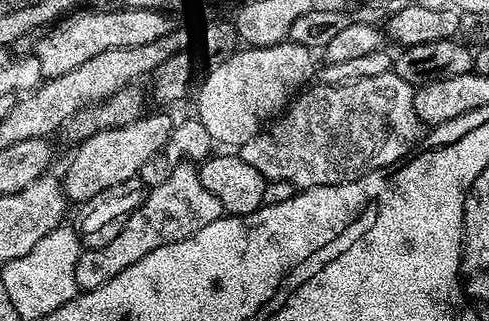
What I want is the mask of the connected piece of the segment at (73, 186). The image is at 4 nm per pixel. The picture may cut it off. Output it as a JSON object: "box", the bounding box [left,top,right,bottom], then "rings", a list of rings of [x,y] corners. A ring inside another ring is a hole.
{"box":[63,112,174,206],"rings":[[[161,112],[142,115],[140,120],[132,120],[127,126],[99,130],[76,145],[77,153],[73,161],[65,168],[63,187],[66,201],[73,200],[80,206],[88,205],[96,196],[102,196],[111,186],[119,186],[119,182],[127,182],[127,178],[140,176],[143,162],[151,158],[167,142],[173,133],[174,117],[164,116]]]}

